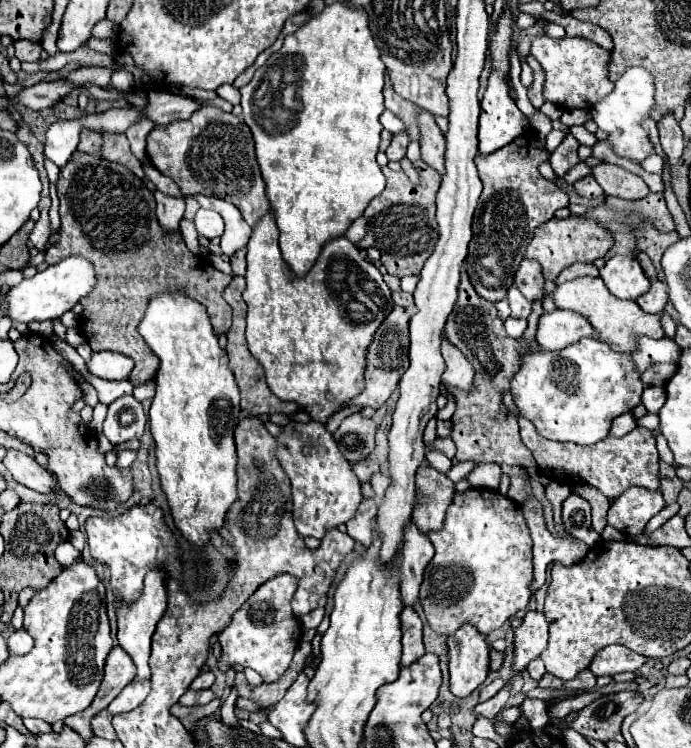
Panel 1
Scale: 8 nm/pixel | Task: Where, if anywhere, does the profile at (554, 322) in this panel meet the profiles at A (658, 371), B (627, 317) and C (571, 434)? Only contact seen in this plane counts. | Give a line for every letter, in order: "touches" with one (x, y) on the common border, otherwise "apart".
A: apart
B: touches (582, 315)
C: touches (569, 345)

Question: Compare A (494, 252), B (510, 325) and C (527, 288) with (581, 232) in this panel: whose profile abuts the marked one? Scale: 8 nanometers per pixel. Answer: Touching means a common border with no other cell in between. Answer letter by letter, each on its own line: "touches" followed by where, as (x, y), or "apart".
A: touches (533, 234)
B: apart
C: touches (539, 264)

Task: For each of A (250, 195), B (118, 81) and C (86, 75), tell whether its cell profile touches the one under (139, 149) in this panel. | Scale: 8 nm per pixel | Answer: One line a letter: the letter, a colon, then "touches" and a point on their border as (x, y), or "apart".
A: touches (146, 141)
B: apart
C: apart

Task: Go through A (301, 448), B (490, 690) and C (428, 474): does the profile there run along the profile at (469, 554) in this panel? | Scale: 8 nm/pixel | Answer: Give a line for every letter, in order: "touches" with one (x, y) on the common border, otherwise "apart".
A: apart
B: apart
C: touches (445, 515)

